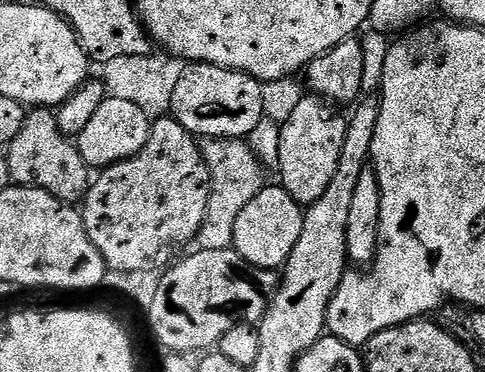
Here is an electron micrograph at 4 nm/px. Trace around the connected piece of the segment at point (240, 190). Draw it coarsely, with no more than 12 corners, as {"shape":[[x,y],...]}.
{"shape":[[205,139],[212,193],[198,248],[226,250],[266,186],[247,139]]}

